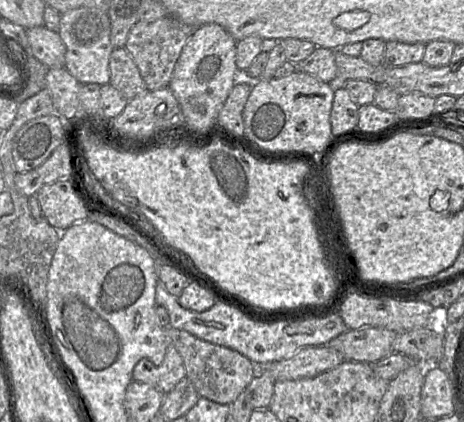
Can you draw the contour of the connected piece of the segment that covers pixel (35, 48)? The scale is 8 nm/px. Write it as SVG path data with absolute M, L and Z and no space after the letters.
M38 26L26 29L30 52L48 69L64 68L66 47L57 32Z

